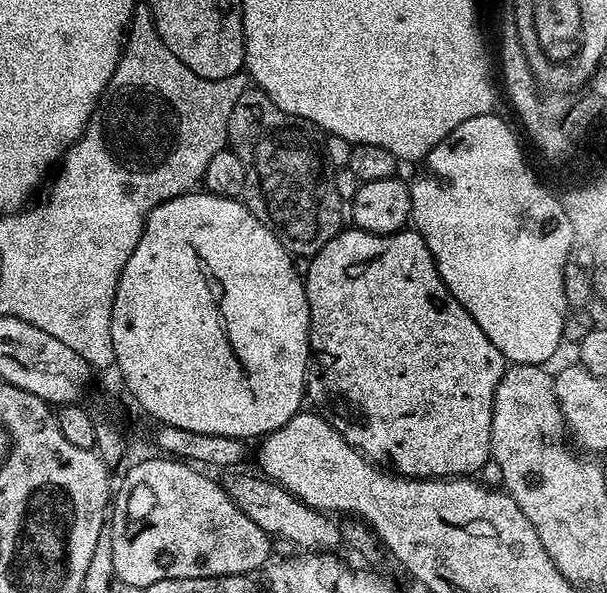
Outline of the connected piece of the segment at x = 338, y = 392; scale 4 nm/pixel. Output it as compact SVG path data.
M344 229L339 234L329 240L327 244L316 255L310 256L311 263L305 267L305 282L307 284L307 300L309 301L309 321L311 322L311 355L313 362L309 367L307 376L306 394L316 403L314 406L322 411L327 422L334 425L345 437L345 441L349 441L349 445L353 445L366 459L384 469L390 469L394 474L409 479L445 479L448 477L471 477L482 469L491 459L491 426L493 425L493 397L497 393L497 385L501 381L504 371L507 370L508 360L503 358L503 354L497 349L497 345L493 345L493 341L489 341L489 337L485 337L485 333L481 329L481 325L477 325L477 321L473 321L473 317L469 317L469 313L457 301L457 297L453 297L453 293L449 293L449 289L445 285L445 281L441 281L441 273L437 273L437 265L433 261L433 253L429 253L429 245L425 245L425 241L420 237L418 231L414 229L404 229L402 231L394 231L391 235L378 235L377 233L369 233L358 229Z

